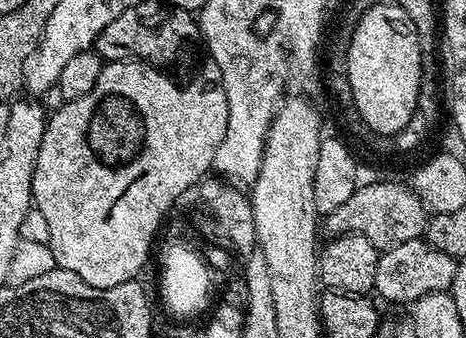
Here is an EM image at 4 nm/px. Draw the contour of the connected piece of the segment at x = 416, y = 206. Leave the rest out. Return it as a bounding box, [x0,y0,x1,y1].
[321,182,429,252]

